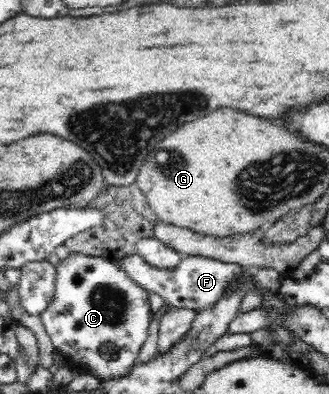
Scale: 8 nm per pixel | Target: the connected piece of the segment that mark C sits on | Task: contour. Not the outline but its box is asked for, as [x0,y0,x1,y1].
[38,253,156,376]

